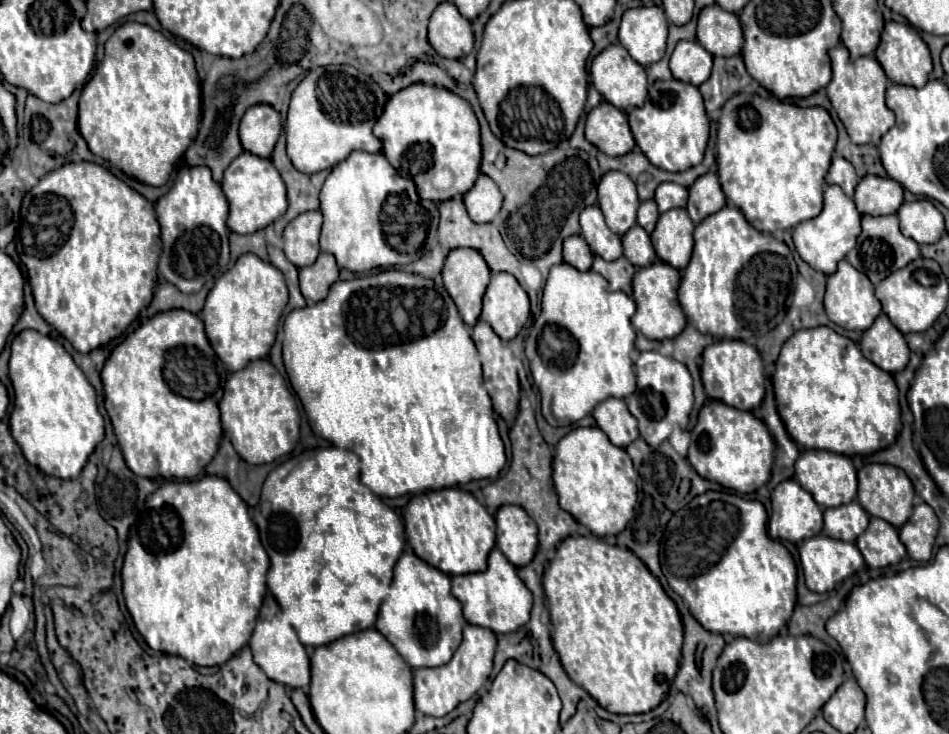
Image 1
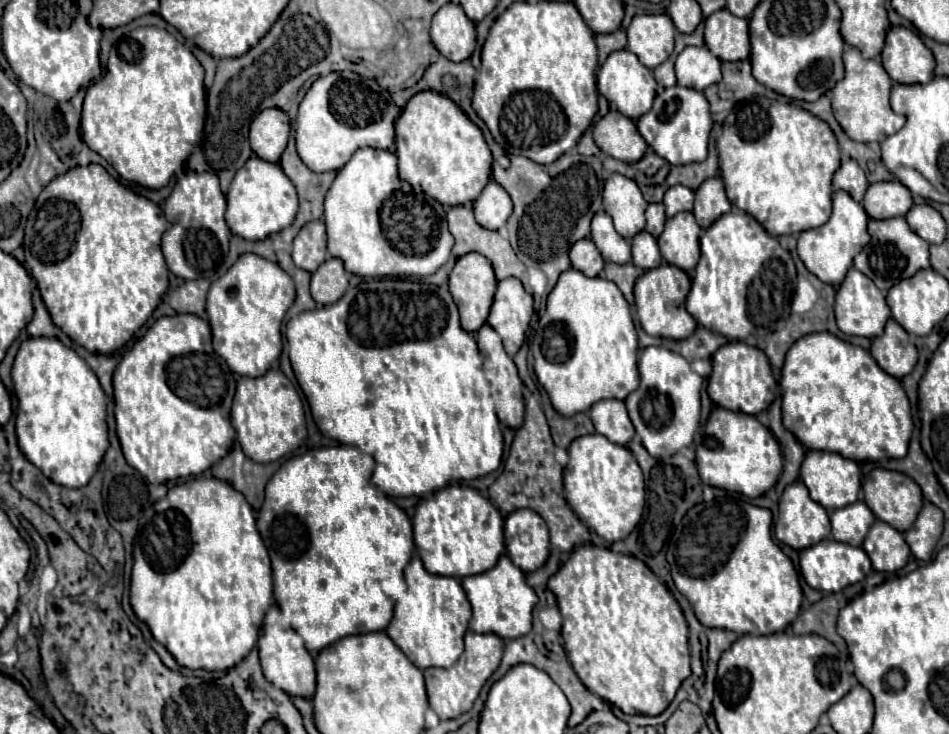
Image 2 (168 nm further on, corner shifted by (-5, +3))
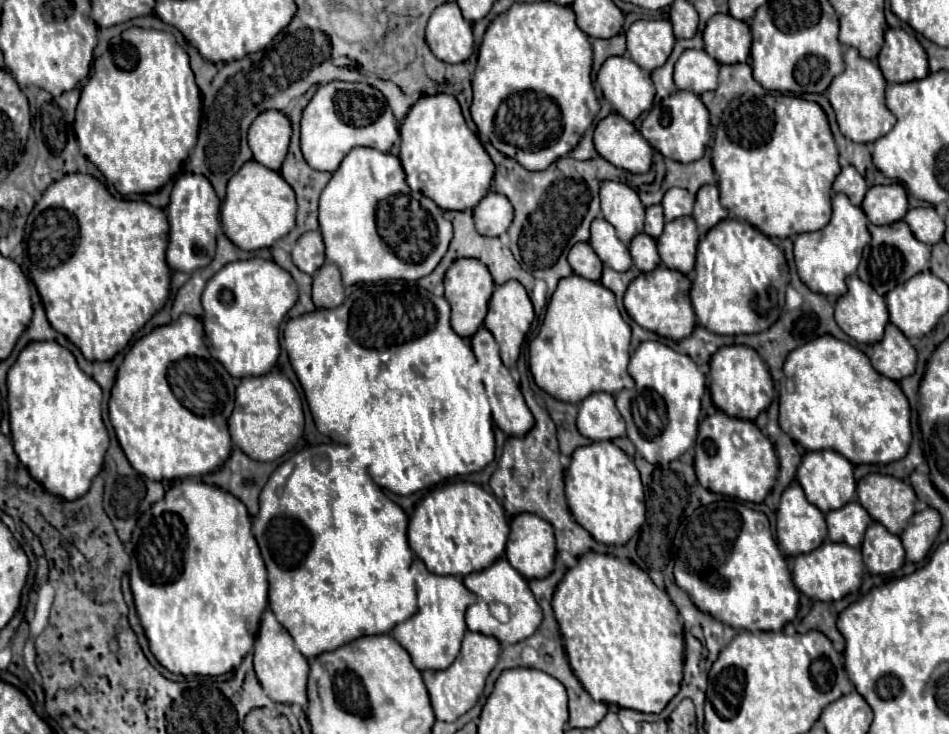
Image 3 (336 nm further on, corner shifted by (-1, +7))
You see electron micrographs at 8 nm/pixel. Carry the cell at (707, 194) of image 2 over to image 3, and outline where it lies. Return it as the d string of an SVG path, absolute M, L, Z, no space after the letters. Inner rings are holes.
M704 185L700 187L700 191L696 193L696 205L694 205L694 213L692 213L700 235L708 233L718 221L728 217L728 211L720 205L718 199L718 187L716 185Z

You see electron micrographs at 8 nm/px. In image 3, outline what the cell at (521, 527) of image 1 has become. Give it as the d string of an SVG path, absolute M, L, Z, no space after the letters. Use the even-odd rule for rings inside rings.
M520 513L510 521L506 557L526 579L546 577L554 569L554 529L532 513Z

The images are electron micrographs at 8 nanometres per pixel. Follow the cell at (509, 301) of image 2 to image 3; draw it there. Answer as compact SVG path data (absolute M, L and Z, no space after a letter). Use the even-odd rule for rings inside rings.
M506 281L506 285L496 285L492 295L492 309L488 309L488 315L484 319L484 327L492 331L496 343L500 345L500 355L506 367L514 367L520 355L522 341L530 329L530 323L534 319L534 309L530 303L530 297L526 289L518 281Z

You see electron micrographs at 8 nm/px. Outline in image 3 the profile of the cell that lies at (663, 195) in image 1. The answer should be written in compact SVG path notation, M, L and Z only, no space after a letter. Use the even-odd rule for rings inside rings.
M672 187L672 189L668 189L668 191L664 193L662 207L664 207L664 217L666 217L666 221L672 221L672 219L684 217L684 215L692 215L694 195L690 195L686 189Z

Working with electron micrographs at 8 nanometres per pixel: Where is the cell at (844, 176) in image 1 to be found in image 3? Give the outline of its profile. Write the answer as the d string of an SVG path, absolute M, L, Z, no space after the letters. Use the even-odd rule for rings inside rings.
M844 165L840 175L836 177L836 181L832 185L832 191L834 193L846 193L854 205L860 205L866 191L868 191L868 185L866 185L864 177L852 165Z

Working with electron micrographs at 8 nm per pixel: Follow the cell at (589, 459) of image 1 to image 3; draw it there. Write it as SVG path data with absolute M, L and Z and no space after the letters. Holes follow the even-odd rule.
M612 441L578 447L566 471L566 501L574 519L600 543L624 545L644 523L644 487L634 461Z

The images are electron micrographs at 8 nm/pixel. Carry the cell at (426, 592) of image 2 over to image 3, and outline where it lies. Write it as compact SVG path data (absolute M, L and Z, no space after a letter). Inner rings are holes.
M414 559L412 563L412 575L416 579L416 591L418 591L418 613L408 617L406 621L398 623L392 629L392 637L410 653L412 663L420 669L446 669L452 665L460 651L462 637L466 633L464 613L466 609L476 601L474 593L470 593L460 577L454 575L434 575L426 569L426 565L420 559Z

